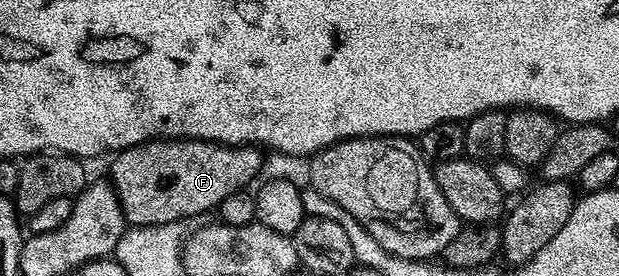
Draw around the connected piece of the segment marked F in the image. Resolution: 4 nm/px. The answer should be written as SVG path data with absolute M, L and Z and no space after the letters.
M157 139L154 141L144 141L140 145L135 145L129 149L122 149L111 158L112 177L110 184L116 197L120 201L120 207L124 212L124 220L129 226L137 225L161 225L162 223L174 223L175 221L187 222L188 217L200 217L203 213L219 210L222 202L230 195L241 192L260 173L260 168L264 165L265 154L255 145L219 145L216 141L185 141L183 139Z

